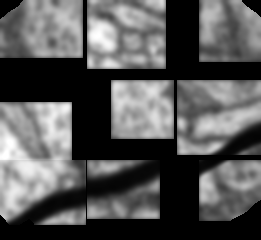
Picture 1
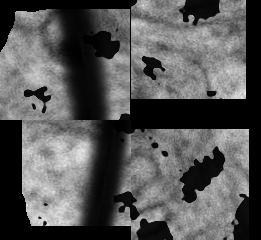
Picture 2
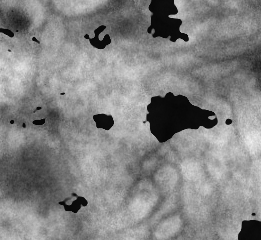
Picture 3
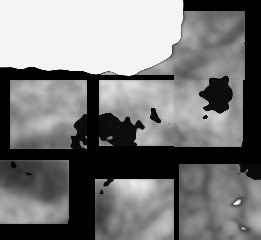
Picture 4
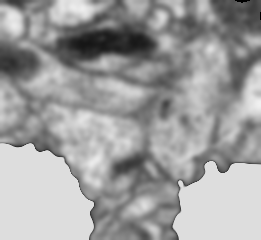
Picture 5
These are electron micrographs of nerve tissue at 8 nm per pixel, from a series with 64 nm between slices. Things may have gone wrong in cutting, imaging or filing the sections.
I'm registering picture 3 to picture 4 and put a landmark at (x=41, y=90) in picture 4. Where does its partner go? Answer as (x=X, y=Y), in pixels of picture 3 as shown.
(x=15, y=100)

